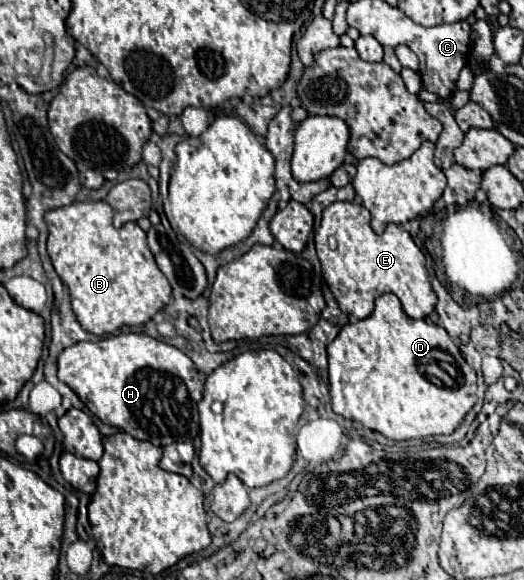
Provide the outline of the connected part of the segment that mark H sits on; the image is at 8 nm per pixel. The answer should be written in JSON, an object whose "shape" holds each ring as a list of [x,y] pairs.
{"shape":[[[121,333],[101,343],[81,341],[57,359],[59,379],[69,385],[85,407],[103,423],[127,431],[135,439],[153,445],[193,441],[199,435],[197,401],[203,397],[203,381],[193,361],[177,347],[149,335]]]}

